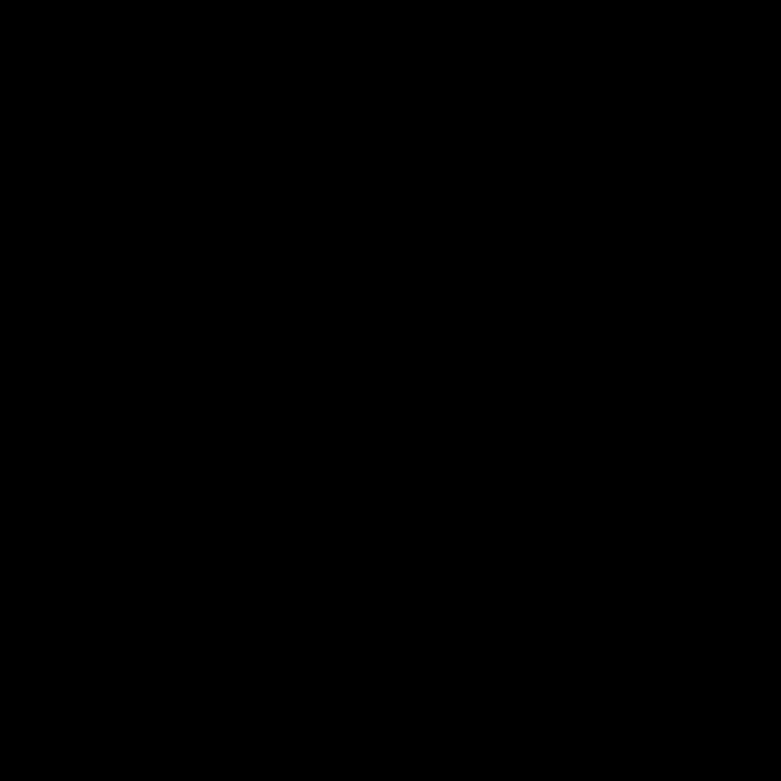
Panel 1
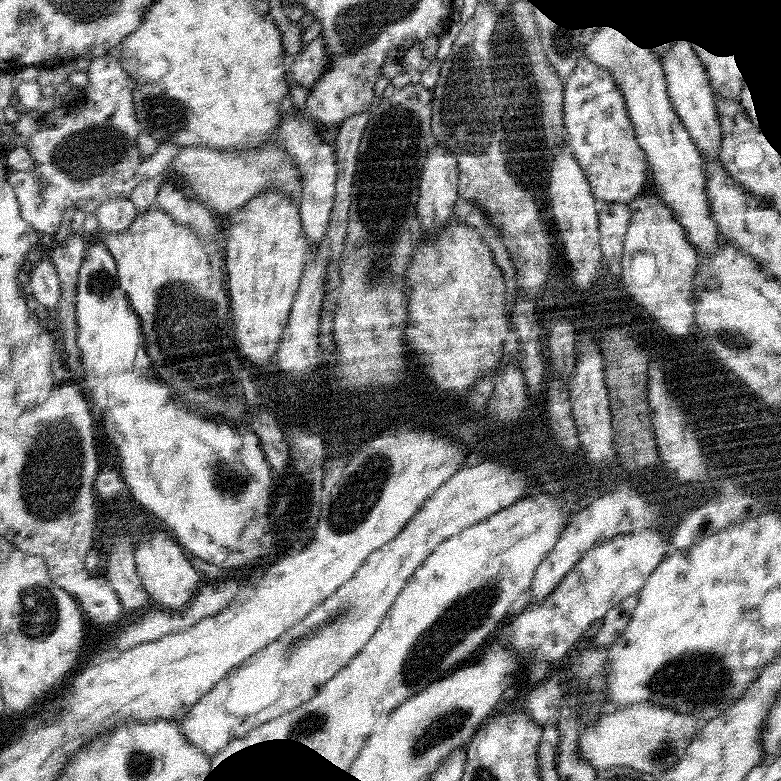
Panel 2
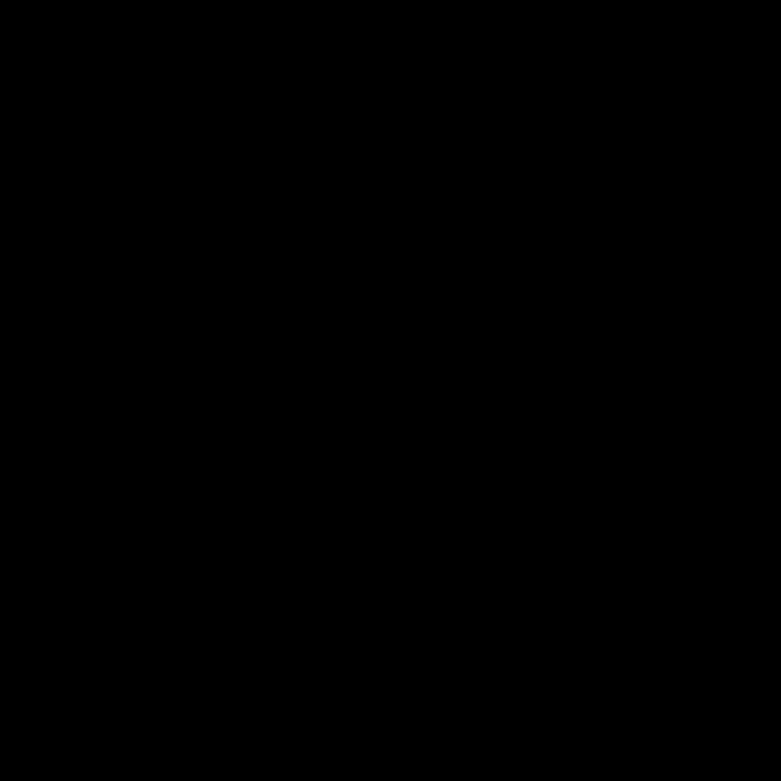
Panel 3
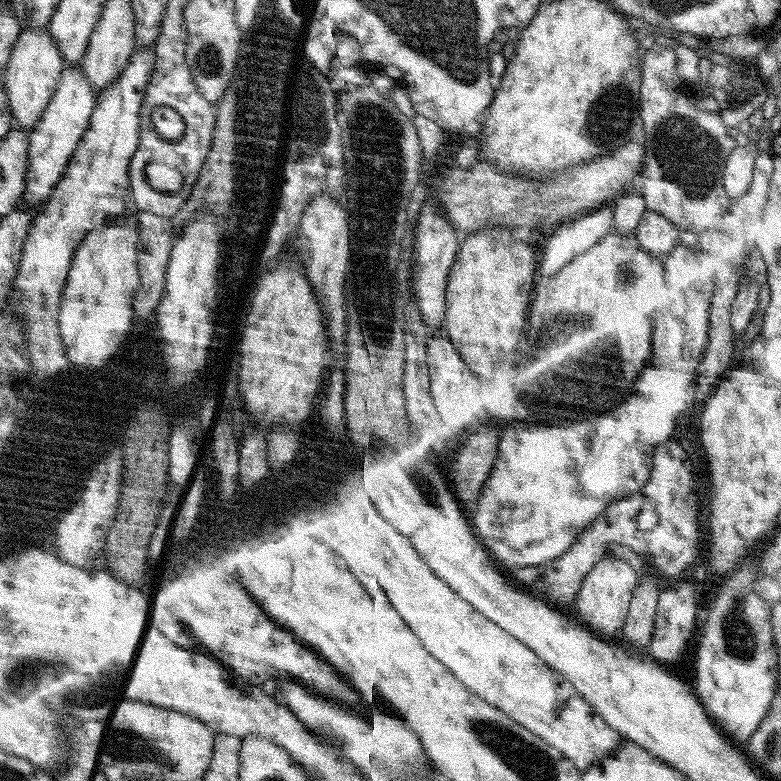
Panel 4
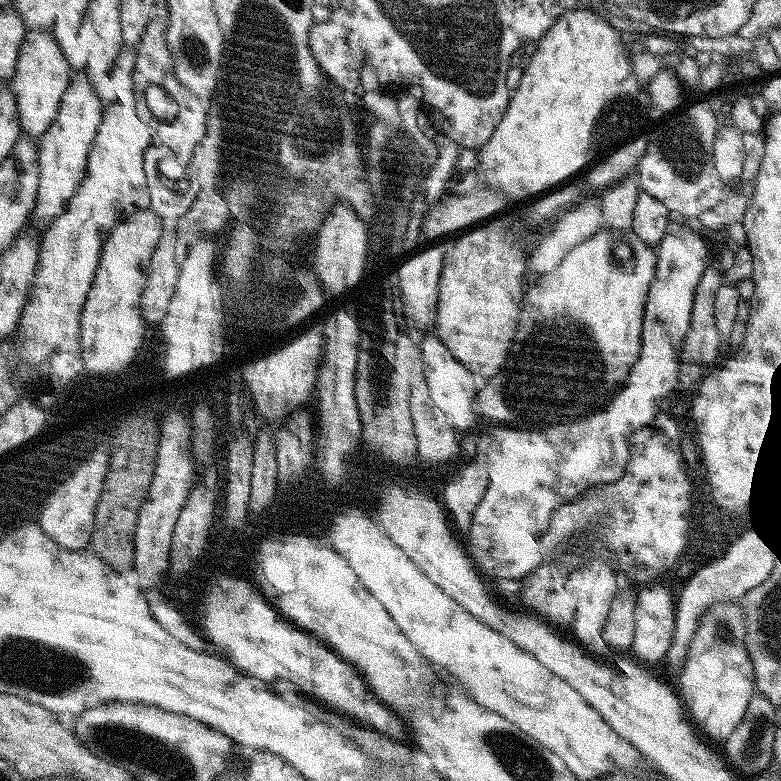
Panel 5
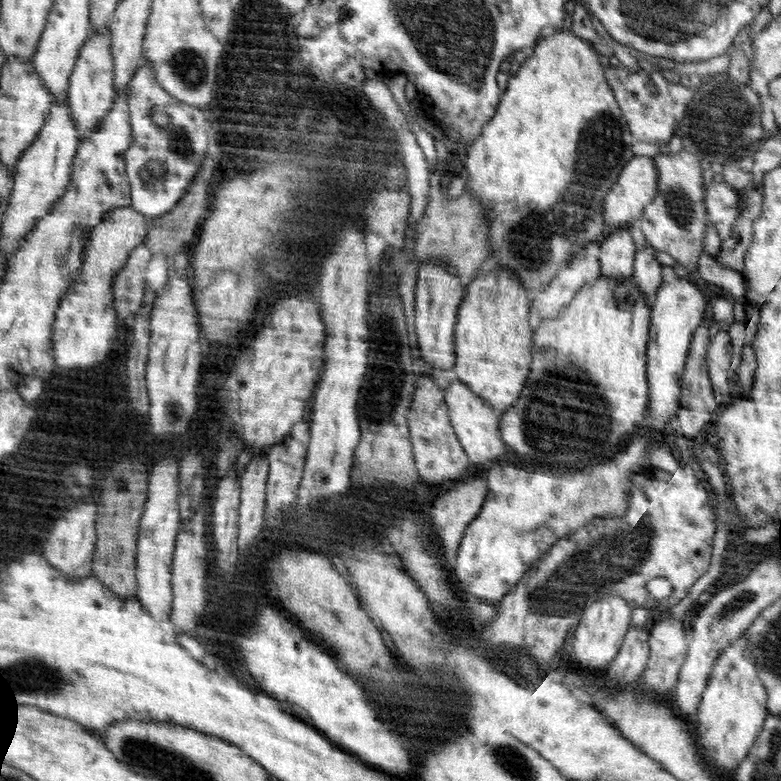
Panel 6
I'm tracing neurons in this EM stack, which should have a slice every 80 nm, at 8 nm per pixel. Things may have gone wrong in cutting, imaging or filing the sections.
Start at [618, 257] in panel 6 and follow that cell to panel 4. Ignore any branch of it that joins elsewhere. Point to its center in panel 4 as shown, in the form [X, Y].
[627, 212]

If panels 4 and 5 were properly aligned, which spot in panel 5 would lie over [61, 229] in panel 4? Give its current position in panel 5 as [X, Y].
[84, 226]

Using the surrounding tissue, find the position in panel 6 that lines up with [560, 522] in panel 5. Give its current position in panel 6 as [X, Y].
[569, 560]

